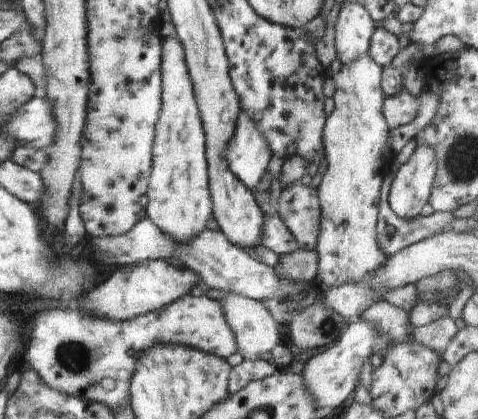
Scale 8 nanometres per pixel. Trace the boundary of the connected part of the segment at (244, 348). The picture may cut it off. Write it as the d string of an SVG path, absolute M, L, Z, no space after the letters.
M228 293L225 299L220 300L228 326L233 330L238 345L238 352L244 359L260 359L260 354L270 352L272 347L282 342L282 326L270 314L270 311L261 301L249 299L242 295Z

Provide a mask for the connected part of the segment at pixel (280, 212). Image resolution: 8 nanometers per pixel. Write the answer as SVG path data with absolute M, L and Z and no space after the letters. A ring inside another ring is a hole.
M302 183L284 187L280 197L272 201L266 192L254 192L257 205L264 214L278 215L293 234L298 249L315 250L320 234L320 213L317 188Z

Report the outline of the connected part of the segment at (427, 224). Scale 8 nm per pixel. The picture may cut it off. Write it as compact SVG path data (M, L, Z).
M385 181L381 186L375 230L377 245L387 257L415 242L435 235L444 227L449 230L449 224L455 219L452 212L434 211L432 215L418 216L411 221L394 214L388 202L389 186L389 181Z

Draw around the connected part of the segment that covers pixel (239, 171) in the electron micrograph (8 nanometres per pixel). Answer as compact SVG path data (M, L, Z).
M241 108L235 133L227 148L230 170L247 189L256 190L271 156L271 149L261 131Z

